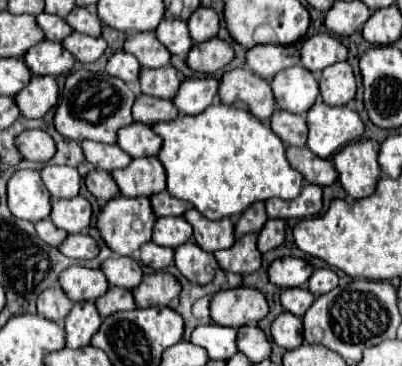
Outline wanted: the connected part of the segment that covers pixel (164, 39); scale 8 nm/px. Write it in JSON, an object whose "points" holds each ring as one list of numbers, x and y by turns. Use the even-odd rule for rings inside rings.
{"points":[[163,19,157,27,157,39,173,53,173,55,187,55,193,47,191,35,185,21,179,19]]}

